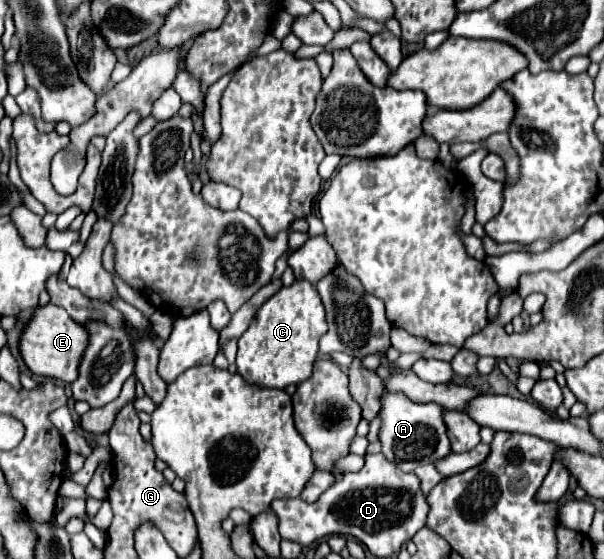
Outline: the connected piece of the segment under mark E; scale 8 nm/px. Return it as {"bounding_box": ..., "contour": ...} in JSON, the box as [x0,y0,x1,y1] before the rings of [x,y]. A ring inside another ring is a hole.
{"bounding_box":[19,303,87,383],"contour":[[[51,303],[39,305],[33,311],[31,319],[27,321],[19,337],[19,353],[25,365],[29,367],[29,371],[35,375],[59,379],[65,383],[71,383],[77,379],[77,365],[81,361],[85,345],[87,345],[85,327],[79,323],[73,323],[67,311],[61,311],[61,307],[53,307]]]}

